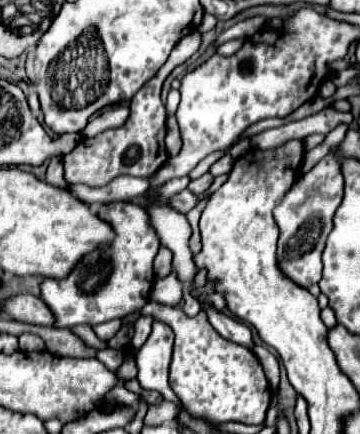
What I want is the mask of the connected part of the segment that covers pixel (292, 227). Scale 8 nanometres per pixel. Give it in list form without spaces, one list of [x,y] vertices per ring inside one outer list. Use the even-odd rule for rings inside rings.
[[[325,156],[313,170],[301,174],[297,182],[291,186],[283,202],[275,208],[275,222],[281,230],[279,248],[277,248],[277,266],[279,270],[299,284],[301,288],[309,288],[321,280],[321,254],[325,248],[325,240],[333,230],[333,216],[343,200],[343,176],[335,156]]]

